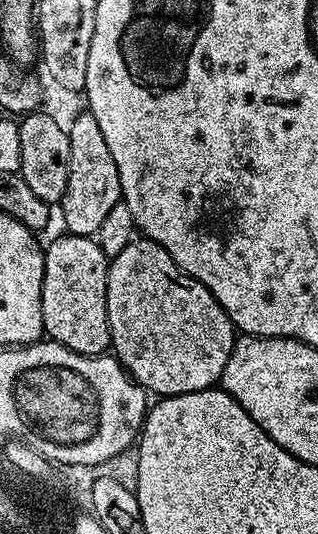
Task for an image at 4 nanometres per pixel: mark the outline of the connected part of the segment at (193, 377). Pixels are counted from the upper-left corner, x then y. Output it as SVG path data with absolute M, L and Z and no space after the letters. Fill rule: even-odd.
M144 236L134 237L127 248L109 262L109 274L105 277L105 303L112 353L137 385L152 393L154 390L157 396L168 396L199 392L220 383L223 368L227 368L227 360L233 351L233 321L227 312L223 312L219 300L211 296L208 288L183 272L158 242Z

